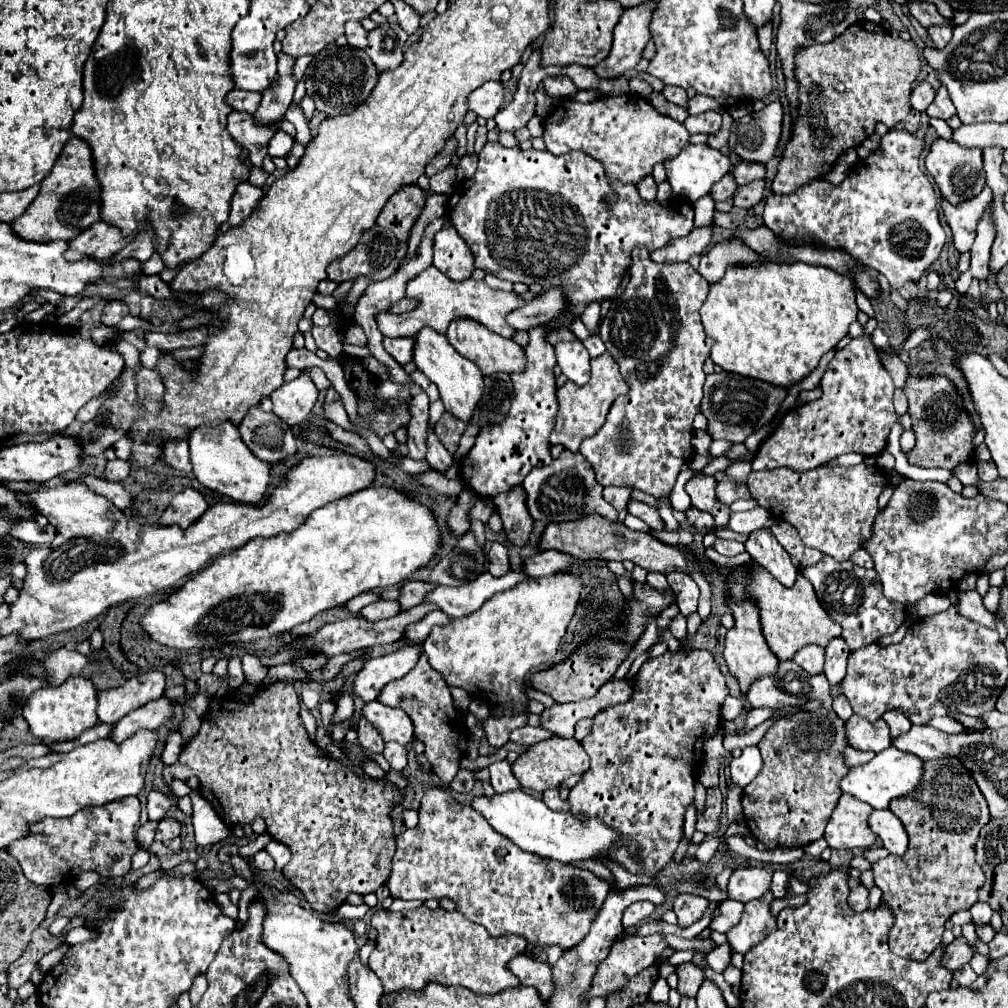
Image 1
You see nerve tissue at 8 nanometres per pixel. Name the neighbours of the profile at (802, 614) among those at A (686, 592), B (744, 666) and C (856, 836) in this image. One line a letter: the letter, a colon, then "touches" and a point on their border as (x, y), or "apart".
A: apart
B: touches (760, 620)
C: apart

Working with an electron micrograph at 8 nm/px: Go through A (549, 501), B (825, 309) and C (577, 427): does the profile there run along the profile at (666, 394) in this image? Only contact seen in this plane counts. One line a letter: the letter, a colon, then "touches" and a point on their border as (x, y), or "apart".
A: touches (591, 468)
B: touches (702, 322)
C: touches (614, 400)

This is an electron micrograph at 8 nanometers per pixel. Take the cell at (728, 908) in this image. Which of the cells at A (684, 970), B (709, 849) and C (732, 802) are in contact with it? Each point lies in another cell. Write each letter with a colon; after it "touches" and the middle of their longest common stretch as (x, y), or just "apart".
A: apart
B: apart
C: apart

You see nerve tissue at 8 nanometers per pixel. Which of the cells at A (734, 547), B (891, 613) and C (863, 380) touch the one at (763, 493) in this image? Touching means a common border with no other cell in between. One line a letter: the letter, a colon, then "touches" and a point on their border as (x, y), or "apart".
A: apart
B: touches (836, 559)
C: touches (790, 468)

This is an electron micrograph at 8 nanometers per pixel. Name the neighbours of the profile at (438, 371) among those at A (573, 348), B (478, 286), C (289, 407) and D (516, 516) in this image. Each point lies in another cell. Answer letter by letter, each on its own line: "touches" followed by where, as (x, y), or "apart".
A: apart
B: touches (431, 330)
C: apart
D: apart

